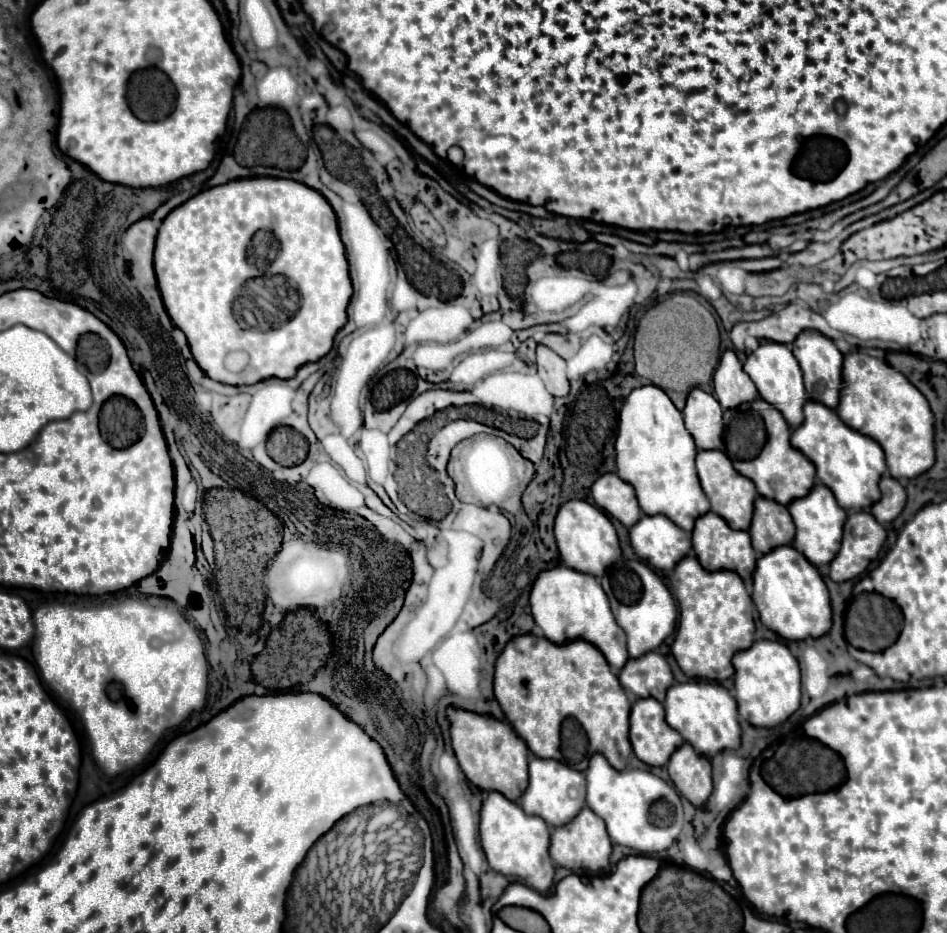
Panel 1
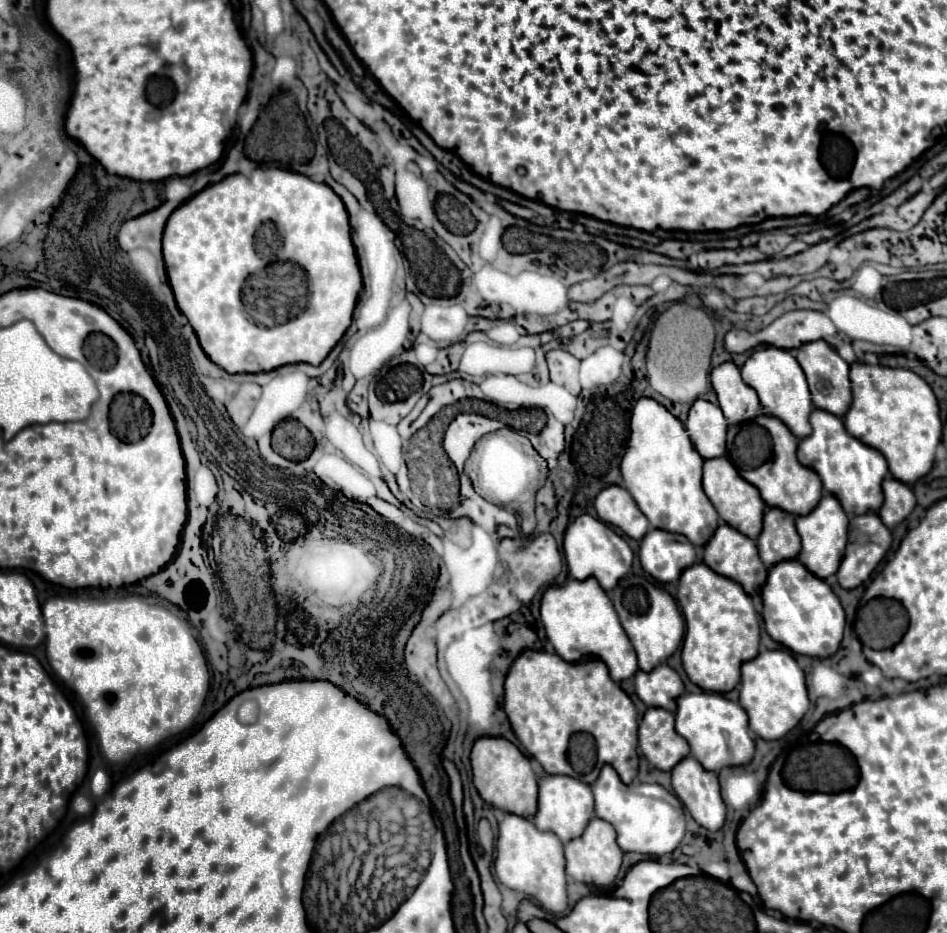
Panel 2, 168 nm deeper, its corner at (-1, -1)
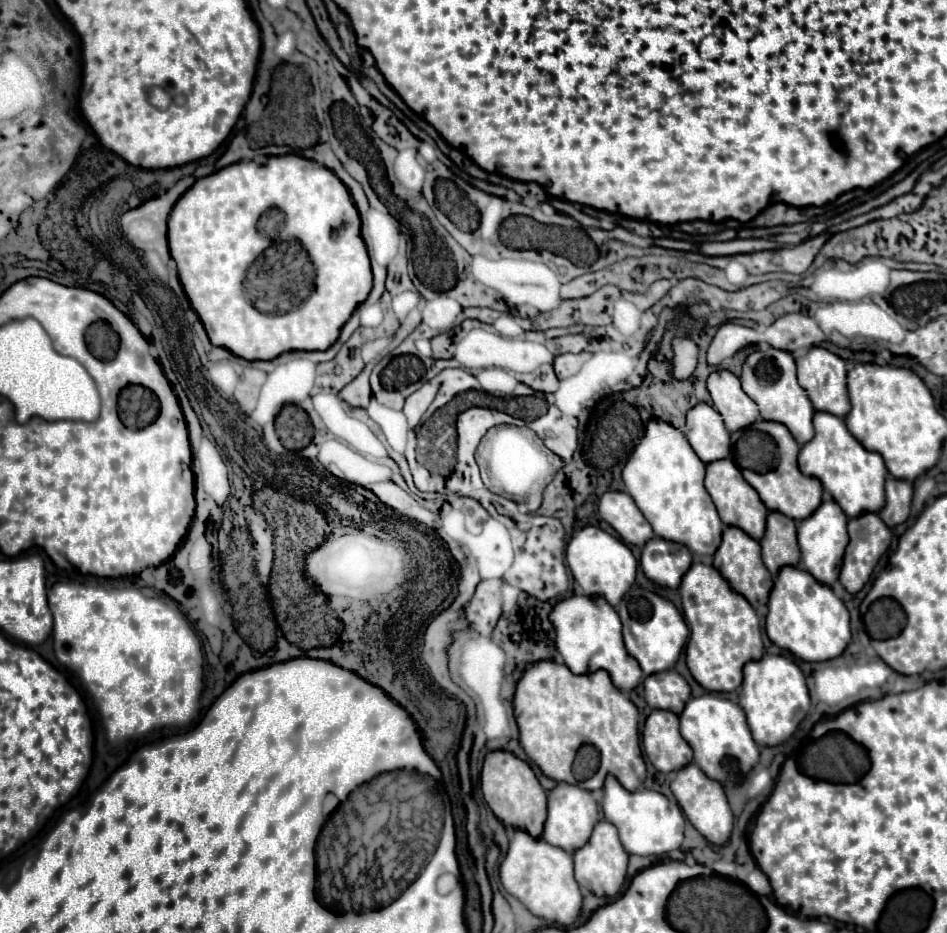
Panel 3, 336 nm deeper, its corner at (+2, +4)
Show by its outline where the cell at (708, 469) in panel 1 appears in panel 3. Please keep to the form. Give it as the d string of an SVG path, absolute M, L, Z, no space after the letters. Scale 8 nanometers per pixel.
M723 458L723 460L715 460L715 462L707 464L705 488L707 488L709 496L713 498L721 520L727 526L737 526L737 528L741 528L743 532L747 532L755 540L763 538L765 518L767 518L769 510L767 510L767 506L763 506L757 490L741 476L741 470L735 466L735 462L731 458Z

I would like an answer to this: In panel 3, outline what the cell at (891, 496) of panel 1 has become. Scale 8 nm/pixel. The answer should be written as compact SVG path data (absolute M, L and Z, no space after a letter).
M887 478L885 494L887 494L887 504L883 506L883 510L879 510L879 516L883 518L883 522L889 528L893 528L893 526L907 520L909 508L911 508L913 488L911 488L911 484L907 480Z

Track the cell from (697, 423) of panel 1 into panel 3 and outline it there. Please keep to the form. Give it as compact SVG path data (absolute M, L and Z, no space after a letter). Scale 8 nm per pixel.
M697 404L687 412L685 436L695 454L705 462L715 462L729 456L731 440L721 414L709 404Z

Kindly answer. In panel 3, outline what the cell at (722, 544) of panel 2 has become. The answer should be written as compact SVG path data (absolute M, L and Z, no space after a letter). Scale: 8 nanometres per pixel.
M725 526L721 544L719 544L717 552L713 554L713 566L723 574L723 578L731 584L731 588L735 592L739 592L741 596L747 598L747 602L753 608L759 608L759 606L767 604L769 592L773 588L773 578L771 578L769 570L761 562L761 546L759 546L759 542L755 542L749 534L745 534L743 530L739 530L735 526Z

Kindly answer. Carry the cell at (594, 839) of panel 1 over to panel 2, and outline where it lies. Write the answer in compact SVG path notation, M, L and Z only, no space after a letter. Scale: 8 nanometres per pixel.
M594 817L584 835L578 839L572 839L570 843L564 845L564 853L566 853L566 873L580 883L586 885L594 885L594 887L610 887L614 883L614 879L620 873L622 867L622 849L616 843L616 831L610 823L606 823L604 819Z

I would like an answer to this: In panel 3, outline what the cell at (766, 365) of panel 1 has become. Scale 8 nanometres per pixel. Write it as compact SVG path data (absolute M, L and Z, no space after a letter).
M761 346L759 350L751 352L743 364L741 386L755 400L755 404L759 406L759 412L765 420L785 424L801 446L813 438L815 432L811 426L811 418L813 418L815 410L811 406L811 400L807 398L807 392L797 382L795 358L789 352L777 350L771 346Z

